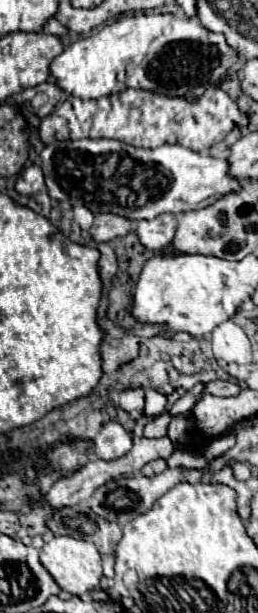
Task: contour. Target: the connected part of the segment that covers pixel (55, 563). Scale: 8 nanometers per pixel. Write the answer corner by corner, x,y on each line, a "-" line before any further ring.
53,537
41,549
41,563
57,581
57,585
71,595
83,595
87,591
99,589
99,579
103,577
101,553
89,541
73,537

